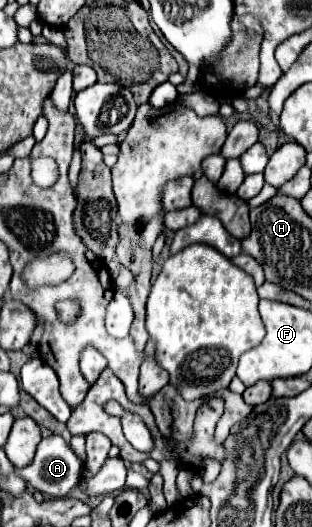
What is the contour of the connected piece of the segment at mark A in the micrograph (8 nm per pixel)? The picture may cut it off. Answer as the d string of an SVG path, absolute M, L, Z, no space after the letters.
M50 435L40 441L34 461L28 467L16 469L16 471L24 477L24 481L28 483L30 489L42 491L44 495L50 495L50 497L66 497L70 493L70 489L76 487L80 481L82 461L76 457L76 453L70 449L70 445L60 435Z

